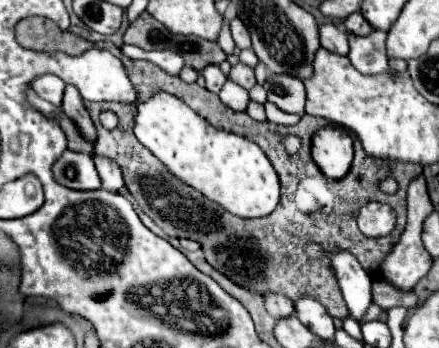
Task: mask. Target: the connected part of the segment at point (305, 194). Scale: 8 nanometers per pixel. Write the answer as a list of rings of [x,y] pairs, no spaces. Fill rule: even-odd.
[[[40,16],[24,18],[16,26],[16,38],[22,46],[28,46],[32,50],[48,50],[48,52],[62,50],[71,56],[81,55],[94,46],[98,46],[102,50],[110,50],[116,58],[122,60],[124,68],[128,70],[128,78],[136,90],[138,102],[144,102],[152,94],[162,92],[162,90],[170,92],[178,98],[186,98],[186,94],[190,94],[190,108],[196,110],[202,118],[206,118],[212,126],[226,130],[226,132],[232,132],[232,134],[240,134],[240,136],[256,142],[264,150],[264,154],[272,162],[272,166],[280,178],[280,188],[282,188],[280,204],[276,206],[276,210],[272,214],[268,214],[264,218],[252,218],[252,220],[238,218],[238,216],[226,212],[220,204],[210,202],[206,196],[202,196],[198,190],[194,190],[188,184],[184,184],[182,180],[178,180],[174,174],[170,174],[166,170],[166,166],[136,140],[136,136],[132,132],[136,104],[84,102],[84,106],[88,108],[90,118],[98,130],[96,146],[102,146],[100,150],[104,150],[104,156],[112,158],[122,168],[124,186],[134,196],[134,200],[138,202],[142,212],[148,214],[164,230],[164,234],[174,236],[174,238],[196,240],[202,246],[210,266],[216,268],[218,272],[222,272],[224,276],[228,276],[238,286],[248,288],[250,292],[260,294],[260,296],[264,296],[268,292],[280,292],[280,294],[286,294],[292,302],[300,296],[312,296],[328,310],[328,314],[332,318],[344,320],[348,310],[346,310],[342,292],[332,276],[328,258],[324,254],[318,258],[310,258],[304,252],[304,246],[314,242],[314,244],[324,246],[324,252],[328,252],[332,248],[334,250],[344,248],[350,254],[356,254],[358,262],[370,272],[370,268],[378,270],[380,260],[386,258],[388,250],[392,250],[392,246],[400,238],[404,224],[406,224],[406,188],[418,174],[422,174],[420,164],[398,162],[392,168],[392,162],[388,164],[380,158],[368,156],[364,152],[362,144],[358,142],[350,172],[342,180],[330,180],[318,170],[318,166],[314,164],[314,160],[310,156],[310,144],[312,144],[314,132],[328,124],[326,120],[320,120],[318,116],[304,114],[302,120],[292,128],[278,126],[272,122],[256,122],[246,112],[234,112],[232,108],[222,104],[218,94],[212,94],[206,88],[200,88],[198,84],[186,84],[178,76],[164,72],[162,68],[154,66],[148,60],[130,60],[112,42],[92,44],[80,36],[74,36],[70,32],[62,32],[48,18],[40,18]],[[100,110],[112,110],[114,114],[118,114],[118,118],[120,118],[118,128],[104,130],[104,126],[100,126],[100,122],[98,122]],[[288,134],[296,134],[302,138],[302,148],[294,156],[288,156],[282,146],[284,136],[288,136]],[[386,164],[388,164],[388,168],[386,168]],[[386,176],[394,176],[398,180],[398,184],[400,184],[398,194],[386,196],[378,190],[378,182],[384,180]],[[372,200],[374,202],[388,202],[398,216],[394,230],[384,238],[364,236],[356,224],[360,208]]]

